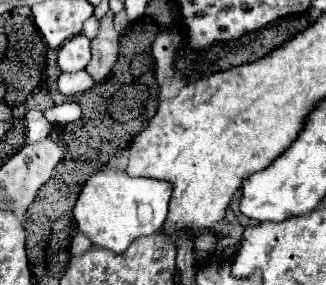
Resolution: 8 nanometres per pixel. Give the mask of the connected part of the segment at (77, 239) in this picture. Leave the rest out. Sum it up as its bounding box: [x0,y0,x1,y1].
[70,231,92,255]

